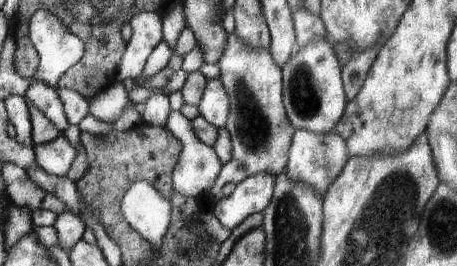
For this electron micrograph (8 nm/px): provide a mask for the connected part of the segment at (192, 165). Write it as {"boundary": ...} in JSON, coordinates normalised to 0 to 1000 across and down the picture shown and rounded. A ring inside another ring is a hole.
{"boundary":[[[374,414],[361,481],[368,481],[379,508],[396,534],[398,560],[389,590],[389,609],[381,620],[381,639],[374,658],[383,669],[381,695],[389,707],[387,729],[394,741],[442,741],[455,733],[466,695],[479,665],[479,647],[486,632],[486,613],[479,605],[475,579],[464,553],[457,553],[444,530],[435,530],[422,492],[418,451],[396,432],[396,421]]]}

